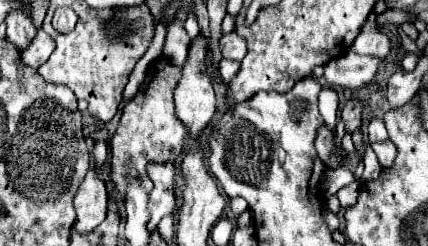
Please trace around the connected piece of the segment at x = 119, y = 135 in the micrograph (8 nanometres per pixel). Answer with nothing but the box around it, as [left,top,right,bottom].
[111,57,185,193]

